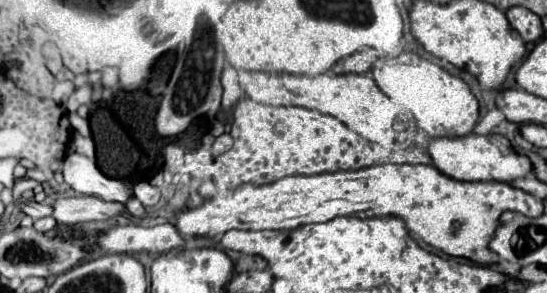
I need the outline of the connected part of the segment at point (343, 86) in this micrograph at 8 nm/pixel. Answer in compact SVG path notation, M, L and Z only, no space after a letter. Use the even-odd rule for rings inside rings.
M239 72L239 84L245 94L261 104L269 106L301 106L329 114L341 120L347 128L357 132L369 142L379 146L391 146L397 142L395 120L399 110L393 106L369 74L319 74L319 76L293 76L293 74L267 74L267 72Z

